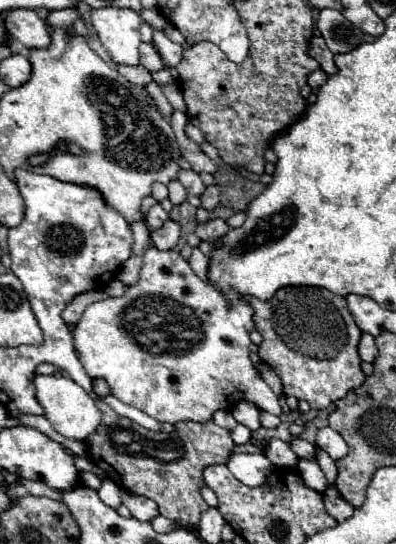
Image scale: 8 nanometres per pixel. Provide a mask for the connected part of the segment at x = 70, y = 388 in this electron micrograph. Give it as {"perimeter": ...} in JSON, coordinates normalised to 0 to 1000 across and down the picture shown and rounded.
{"perimeter":[[[91,691],[86,695],[86,710],[91,710],[91,735],[101,739],[106,754],[111,754],[111,768],[131,779],[131,787],[157,798],[162,805],[177,809],[197,809],[197,813],[217,813],[227,798],[242,794],[242,787],[253,783],[253,754],[242,746],[242,739],[177,695],[167,691]]]}

